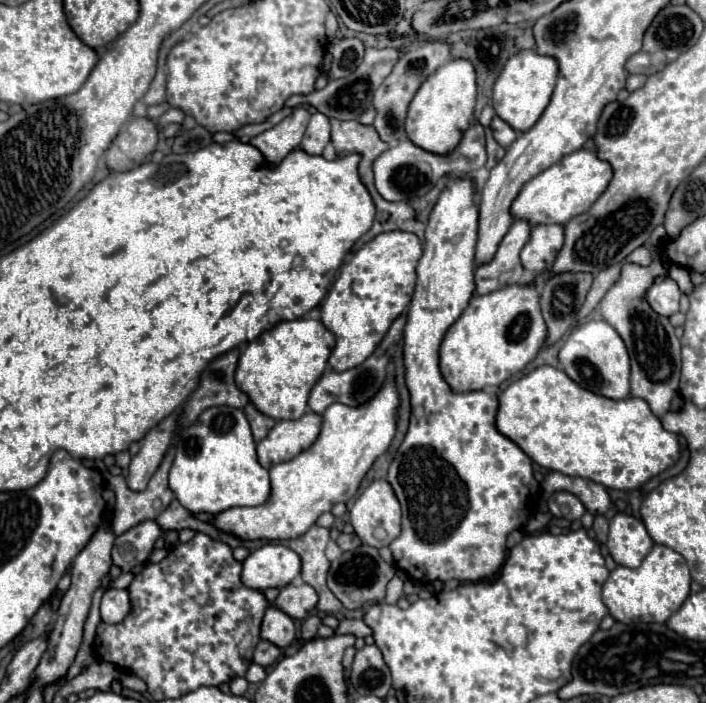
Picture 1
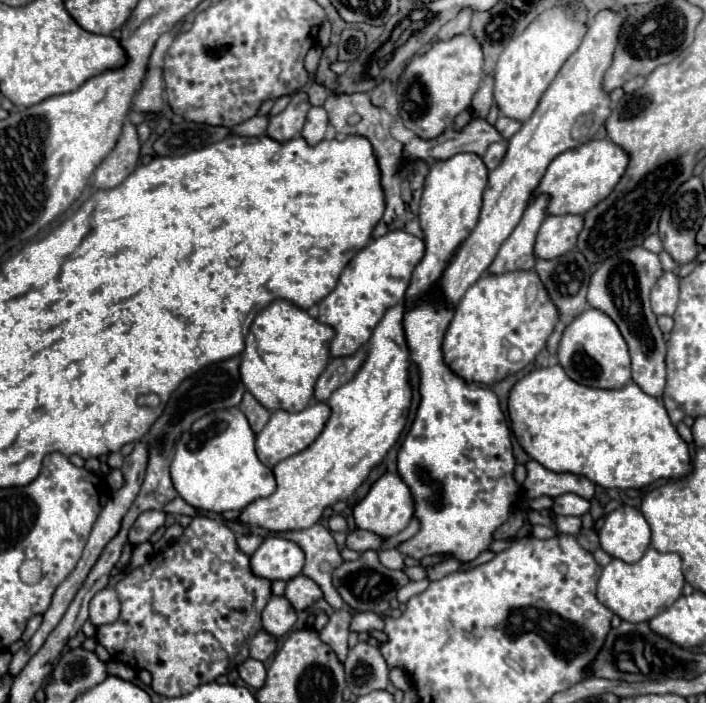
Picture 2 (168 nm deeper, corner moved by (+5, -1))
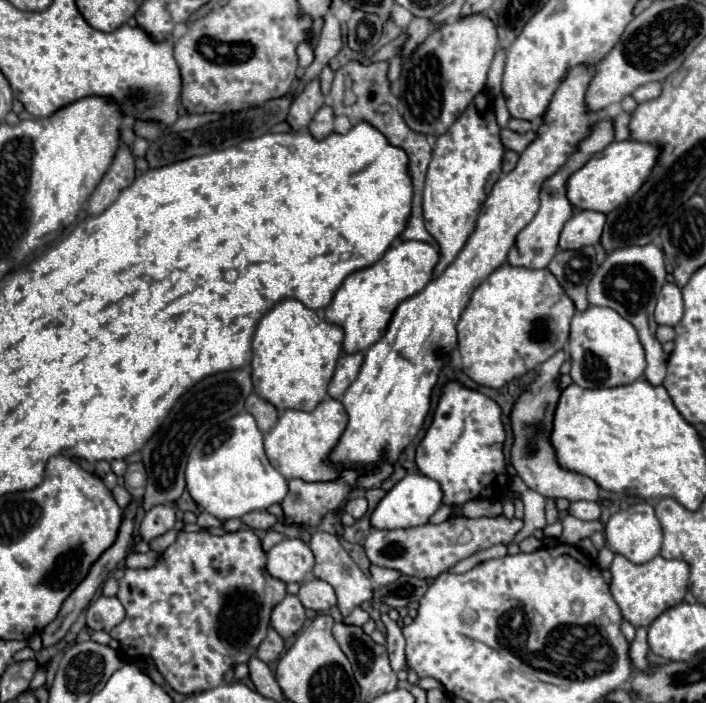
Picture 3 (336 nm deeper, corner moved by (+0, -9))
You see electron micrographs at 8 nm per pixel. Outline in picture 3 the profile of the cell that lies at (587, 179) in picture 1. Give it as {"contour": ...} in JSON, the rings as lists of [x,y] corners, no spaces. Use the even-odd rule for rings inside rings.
{"contour":[[[636,140],[612,142],[602,152],[594,154],[582,168],[570,174],[566,182],[566,196],[576,210],[594,210],[608,214],[636,194],[636,190],[648,178],[656,158],[658,158],[658,148],[652,144]]]}

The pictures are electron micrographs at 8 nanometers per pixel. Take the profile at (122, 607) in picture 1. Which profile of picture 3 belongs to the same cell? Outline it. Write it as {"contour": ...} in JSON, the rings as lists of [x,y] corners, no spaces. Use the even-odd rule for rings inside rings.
{"contour":[[[100,596],[86,608],[86,626],[90,630],[110,632],[124,620],[124,606],[118,598]]]}

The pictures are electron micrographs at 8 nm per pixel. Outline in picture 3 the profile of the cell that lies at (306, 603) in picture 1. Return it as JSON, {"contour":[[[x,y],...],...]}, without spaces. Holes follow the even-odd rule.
{"contour":[[[314,578],[310,582],[304,582],[300,586],[298,598],[300,598],[304,608],[312,608],[316,612],[326,612],[328,608],[332,608],[336,604],[334,588],[328,582],[318,580],[318,578]]]}

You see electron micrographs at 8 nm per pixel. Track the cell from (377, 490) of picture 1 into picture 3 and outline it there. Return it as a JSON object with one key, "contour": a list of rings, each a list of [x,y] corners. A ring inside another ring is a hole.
{"contour":[[[408,474],[404,476],[376,506],[376,510],[370,516],[372,528],[416,528],[430,520],[430,516],[438,510],[442,500],[442,490],[436,480],[430,480],[422,474]]]}

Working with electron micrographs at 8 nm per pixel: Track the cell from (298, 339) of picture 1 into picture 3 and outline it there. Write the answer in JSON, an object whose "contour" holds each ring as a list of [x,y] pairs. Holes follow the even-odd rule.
{"contour":[[[282,300],[278,302],[258,324],[252,340],[252,384],[254,392],[268,400],[276,410],[302,410],[312,412],[324,398],[328,382],[334,374],[340,350],[342,350],[342,328],[336,324],[328,324],[318,318],[318,314],[306,308],[298,300]]]}

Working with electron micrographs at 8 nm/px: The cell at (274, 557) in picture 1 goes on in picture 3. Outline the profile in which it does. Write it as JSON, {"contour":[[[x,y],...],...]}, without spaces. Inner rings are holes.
{"contour":[[[284,538],[268,554],[266,570],[282,582],[304,582],[306,574],[314,568],[314,554],[306,542],[298,538]]]}

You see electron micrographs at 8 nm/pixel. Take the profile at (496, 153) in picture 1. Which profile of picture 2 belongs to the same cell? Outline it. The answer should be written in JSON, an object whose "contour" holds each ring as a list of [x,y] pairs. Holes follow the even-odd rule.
{"contour":[[[501,142],[491,144],[491,146],[487,148],[485,156],[483,156],[483,162],[487,164],[487,168],[489,168],[489,170],[493,170],[493,168],[497,168],[497,166],[501,164],[501,160],[503,160],[505,152],[507,152],[507,144],[501,144]]]}

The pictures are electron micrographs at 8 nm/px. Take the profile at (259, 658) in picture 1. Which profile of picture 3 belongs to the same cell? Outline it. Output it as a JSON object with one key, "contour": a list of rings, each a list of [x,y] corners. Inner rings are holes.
{"contour":[[[268,630],[268,636],[266,636],[266,640],[262,640],[262,644],[258,646],[258,652],[256,652],[256,656],[262,660],[262,662],[274,662],[274,660],[278,660],[278,656],[282,654],[282,650],[284,650],[284,640],[280,638],[280,634],[276,632],[276,630]]]}

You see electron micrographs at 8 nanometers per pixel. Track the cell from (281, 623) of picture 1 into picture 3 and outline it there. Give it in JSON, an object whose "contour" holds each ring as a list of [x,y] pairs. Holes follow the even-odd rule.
{"contour":[[[288,594],[274,610],[272,610],[272,618],[270,624],[272,628],[282,636],[282,638],[292,638],[304,624],[306,616],[304,616],[304,606],[300,604],[300,600],[292,594]]]}

